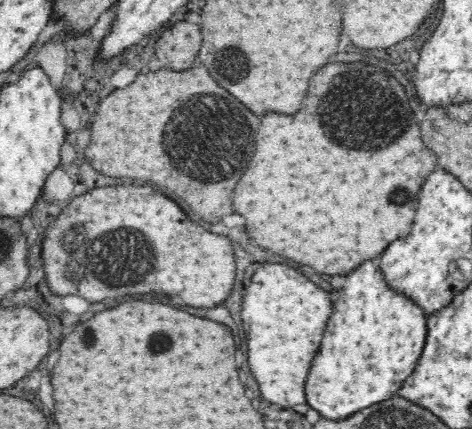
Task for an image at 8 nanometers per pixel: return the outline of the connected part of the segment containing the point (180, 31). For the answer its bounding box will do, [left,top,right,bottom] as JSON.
[154,20,199,70]

